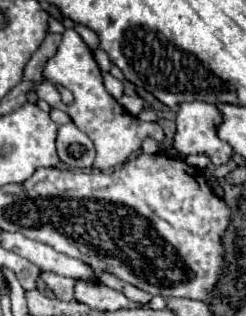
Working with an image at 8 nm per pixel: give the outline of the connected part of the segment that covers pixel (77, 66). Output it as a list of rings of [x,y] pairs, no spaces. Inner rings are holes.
[[[67,29],[63,33],[63,39],[57,47],[57,53],[51,59],[47,59],[47,63],[43,65],[43,81],[39,85],[33,85],[31,89],[37,93],[39,99],[47,101],[53,109],[65,111],[71,117],[71,121],[77,127],[81,127],[81,131],[85,131],[85,135],[89,135],[89,139],[93,139],[93,145],[97,151],[93,169],[97,169],[97,171],[107,171],[119,163],[125,163],[135,151],[141,149],[141,145],[147,137],[155,139],[157,143],[163,143],[163,139],[165,139],[165,133],[157,123],[139,121],[135,115],[127,113],[105,91],[103,77],[101,77],[101,71],[95,63],[95,57],[75,29]],[[57,85],[61,85],[73,93],[71,105],[61,101],[61,93],[57,91]]]

